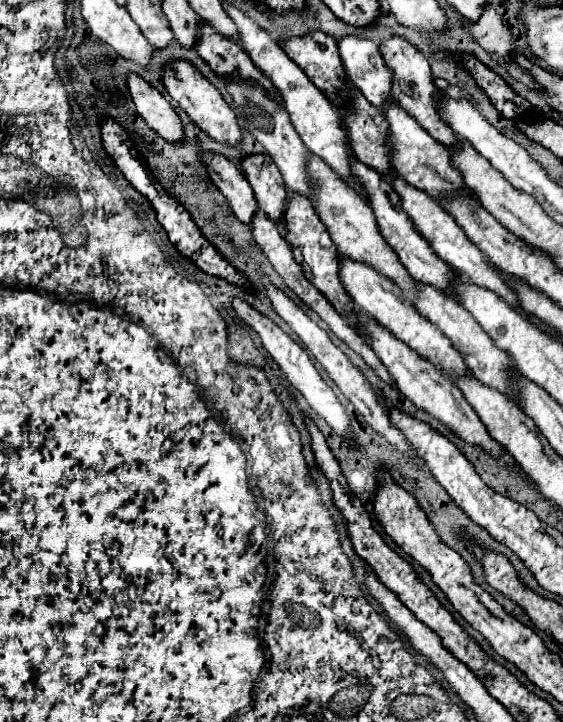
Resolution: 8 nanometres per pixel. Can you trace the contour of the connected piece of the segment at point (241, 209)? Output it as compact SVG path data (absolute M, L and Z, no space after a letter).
M204 153L202 155L206 165L208 165L208 173L212 183L220 189L220 193L226 197L232 213L238 217L240 223L244 225L252 225L252 217L258 213L258 203L254 199L252 187L246 181L246 177L240 173L240 169L228 161L222 155L214 155L214 153Z

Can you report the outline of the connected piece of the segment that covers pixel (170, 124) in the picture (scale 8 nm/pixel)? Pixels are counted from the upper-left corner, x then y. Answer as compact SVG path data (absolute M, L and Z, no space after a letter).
M130 75L128 91L132 95L138 115L146 121L152 131L156 131L162 139L170 143L180 143L184 139L184 125L180 117L158 89L148 85L138 75Z

